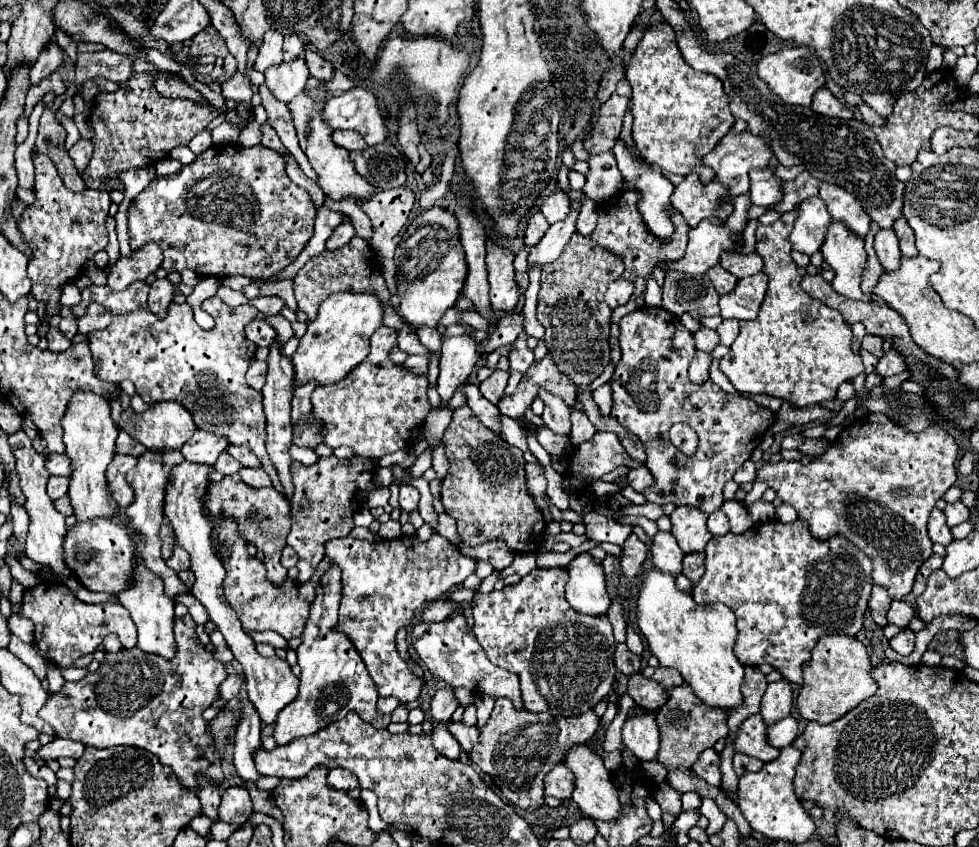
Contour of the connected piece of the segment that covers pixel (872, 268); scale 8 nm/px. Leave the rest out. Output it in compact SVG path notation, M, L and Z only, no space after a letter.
M871 222L871 228L865 237L865 251L867 252L867 270L863 273L863 280L861 282L861 289L867 296L869 296L869 300L871 302L875 302L880 306L885 305L886 302L877 295L874 295L872 292L873 287L877 284L877 281L880 275L883 273L883 268L878 261L877 255L873 248L874 237L878 232L879 226L875 224L875 222Z

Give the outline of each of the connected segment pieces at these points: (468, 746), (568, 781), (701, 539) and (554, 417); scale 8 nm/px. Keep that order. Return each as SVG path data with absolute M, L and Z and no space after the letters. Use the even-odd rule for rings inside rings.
M453 722L453 724L449 724L449 732L455 736L455 740L461 744L463 750L469 752L469 750L473 750L477 746L479 730L475 726L469 728L469 726L461 724L461 722Z
M557 764L557 768L553 768L545 776L543 786L545 786L547 796L559 798L559 800L569 800L571 792L573 792L573 774L563 764Z
M677 506L669 518L673 524L671 534L677 538L679 548L685 554L703 552L705 544L713 538L713 534L707 530L707 524L705 524L707 516L697 508Z
M541 388L541 392L537 394L537 398L543 400L545 404L545 412L541 414L545 426L557 434L565 434L569 436L571 432L571 420L569 420L569 404L565 400L561 400L561 396L553 396L551 392L545 392Z

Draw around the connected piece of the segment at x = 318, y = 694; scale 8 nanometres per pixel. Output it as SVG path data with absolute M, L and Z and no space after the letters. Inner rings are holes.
M331 568L317 588L317 598L311 604L311 614L303 630L303 642L297 648L301 666L299 696L285 706L275 720L273 738L279 746L319 732L321 728L341 720L349 710L355 710L363 720L373 720L377 728L387 728L391 722L391 716L379 716L375 710L379 696L373 688L373 680L369 680L369 672L365 672L365 664L361 664L361 656L357 656L357 650L345 634L333 632L333 626L337 624L339 600L341 572L339 568Z

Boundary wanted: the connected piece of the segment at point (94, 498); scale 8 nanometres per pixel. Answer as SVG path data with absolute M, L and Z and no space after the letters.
M77 392L69 402L69 412L65 412L61 426L65 430L65 436L63 436L65 452L71 458L67 494L71 498L71 508L77 518L77 524L83 524L95 518L115 518L119 508L113 504L109 496L109 488L105 484L105 470L115 456L117 428L111 420L107 400L91 392Z

